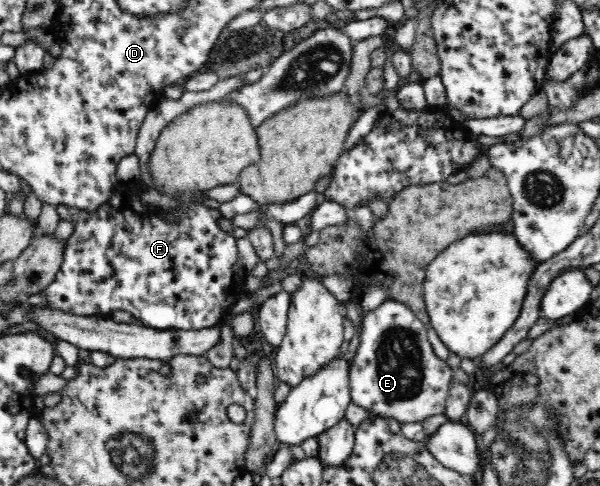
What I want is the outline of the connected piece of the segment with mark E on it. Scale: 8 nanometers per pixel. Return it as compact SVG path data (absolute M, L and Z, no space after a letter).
M387 299L369 311L362 323L359 348L349 366L352 402L371 416L395 419L403 425L445 414L454 372L435 355L427 337L429 329L429 324L423 324L409 307L395 300Z

